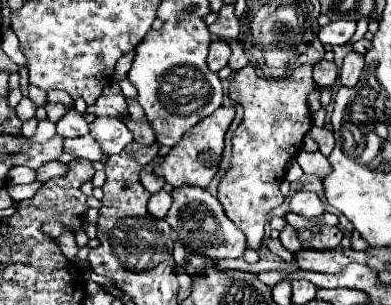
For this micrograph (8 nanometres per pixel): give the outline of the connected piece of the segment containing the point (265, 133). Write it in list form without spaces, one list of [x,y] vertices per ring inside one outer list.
[[[246,65],[236,71],[230,83],[230,99],[242,105],[244,119],[232,135],[230,169],[220,179],[218,199],[224,205],[228,219],[246,235],[248,247],[254,251],[262,245],[264,225],[270,211],[284,201],[284,195],[280,193],[284,165],[300,153],[302,139],[312,127],[312,115],[306,99],[314,89],[312,65],[302,65],[282,79],[258,77],[254,65]]]

